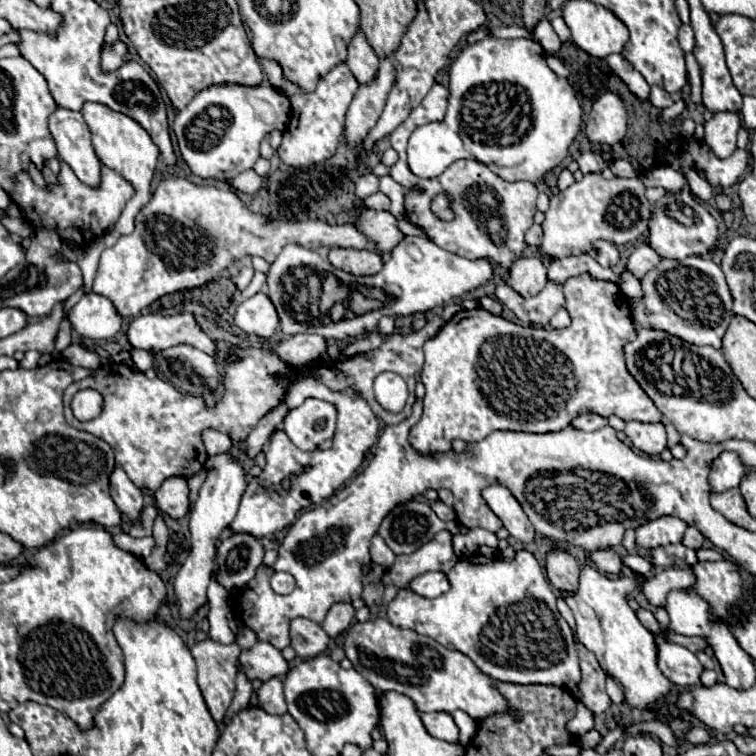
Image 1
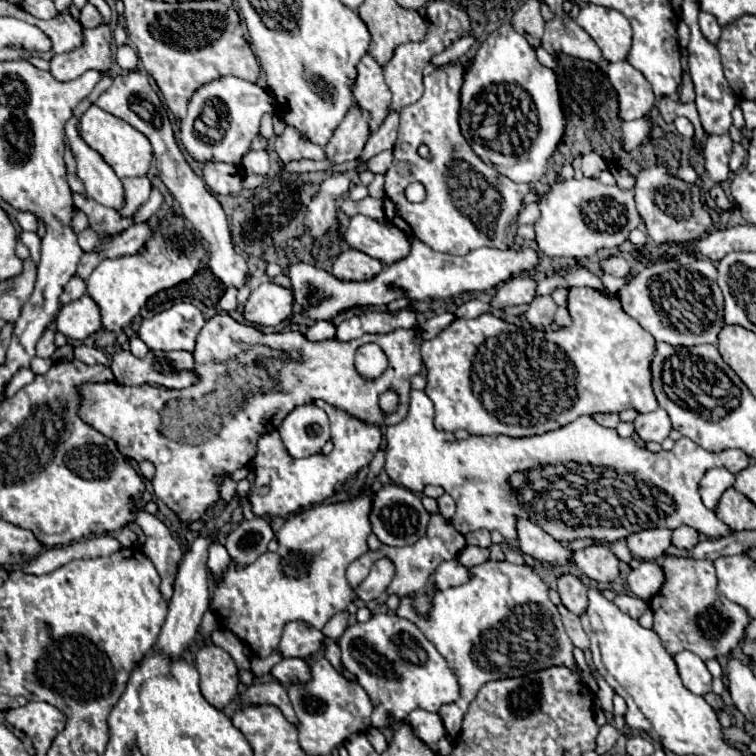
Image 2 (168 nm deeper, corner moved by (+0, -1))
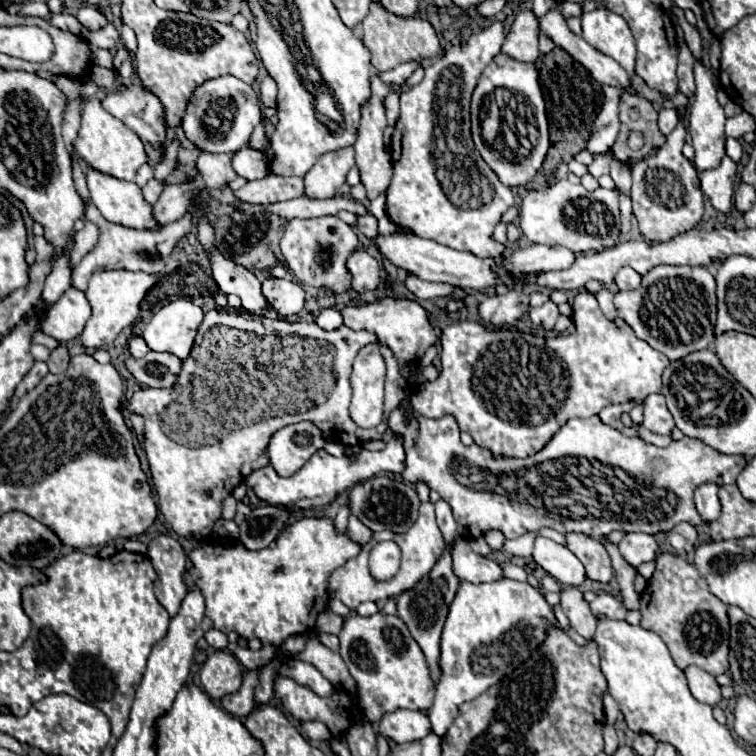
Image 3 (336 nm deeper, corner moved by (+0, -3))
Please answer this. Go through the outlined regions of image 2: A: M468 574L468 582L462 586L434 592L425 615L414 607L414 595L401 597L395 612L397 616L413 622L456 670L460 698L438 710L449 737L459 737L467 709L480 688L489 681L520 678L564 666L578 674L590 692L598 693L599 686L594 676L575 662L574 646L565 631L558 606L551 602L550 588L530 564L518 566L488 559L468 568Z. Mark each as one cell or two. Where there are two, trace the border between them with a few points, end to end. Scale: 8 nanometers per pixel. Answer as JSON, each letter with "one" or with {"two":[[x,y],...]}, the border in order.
{"A":"one"}

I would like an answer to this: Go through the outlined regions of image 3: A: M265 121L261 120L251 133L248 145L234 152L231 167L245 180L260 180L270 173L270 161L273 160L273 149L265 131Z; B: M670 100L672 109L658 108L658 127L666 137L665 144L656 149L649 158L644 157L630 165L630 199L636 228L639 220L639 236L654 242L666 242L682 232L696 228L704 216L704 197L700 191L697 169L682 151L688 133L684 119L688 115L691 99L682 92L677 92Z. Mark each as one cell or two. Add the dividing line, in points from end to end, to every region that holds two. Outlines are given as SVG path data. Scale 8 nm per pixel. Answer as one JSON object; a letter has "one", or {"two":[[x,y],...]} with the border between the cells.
{"A":{"two":[[247,145],[260,150],[269,162]]},"B":{"two":[[672,108],[677,115],[677,122],[675,127],[665,136]]}}

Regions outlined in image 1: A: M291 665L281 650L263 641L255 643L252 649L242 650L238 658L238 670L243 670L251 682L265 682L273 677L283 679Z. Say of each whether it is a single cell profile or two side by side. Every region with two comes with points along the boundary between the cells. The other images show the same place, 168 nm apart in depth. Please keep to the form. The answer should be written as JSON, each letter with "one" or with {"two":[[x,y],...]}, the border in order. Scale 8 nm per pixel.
{"A":"one"}

